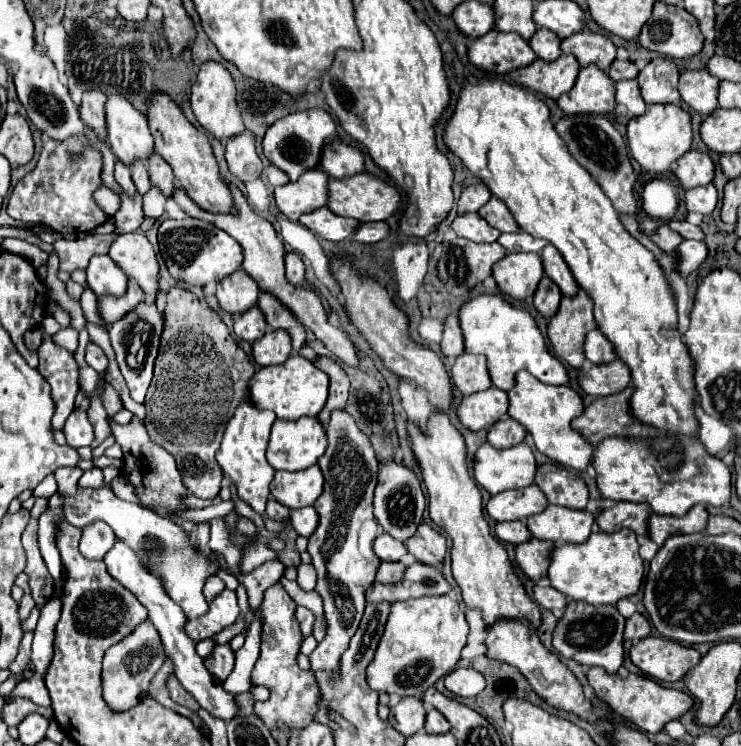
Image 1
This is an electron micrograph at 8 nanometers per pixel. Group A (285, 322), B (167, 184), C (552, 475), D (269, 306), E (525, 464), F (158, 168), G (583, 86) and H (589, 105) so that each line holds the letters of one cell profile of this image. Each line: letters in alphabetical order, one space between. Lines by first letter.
A D
B F
C
E
G H

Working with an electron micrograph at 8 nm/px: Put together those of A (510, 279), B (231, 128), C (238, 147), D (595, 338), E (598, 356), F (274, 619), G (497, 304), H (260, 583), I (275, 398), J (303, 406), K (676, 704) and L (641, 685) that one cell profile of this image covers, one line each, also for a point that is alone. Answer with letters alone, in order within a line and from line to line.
A
B
C
D E
F
G
H
I J
K L

